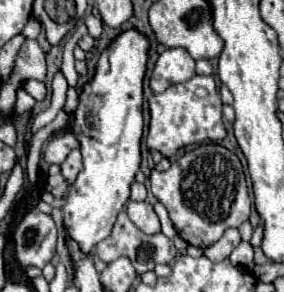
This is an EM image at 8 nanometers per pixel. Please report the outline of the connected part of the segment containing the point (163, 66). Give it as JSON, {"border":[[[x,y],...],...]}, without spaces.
{"border":[[[179,47],[165,49],[153,69],[151,75],[151,89],[153,93],[165,91],[169,85],[183,83],[195,75],[195,59]]]}

